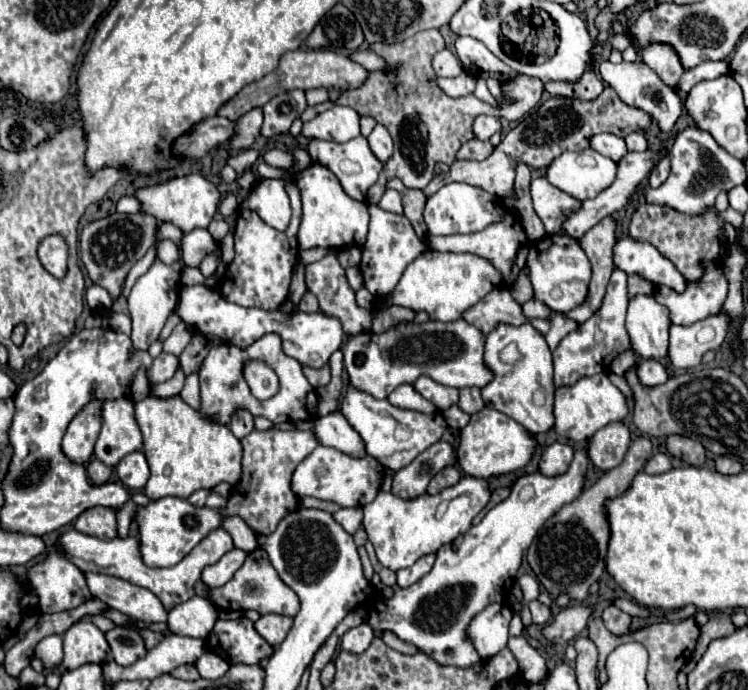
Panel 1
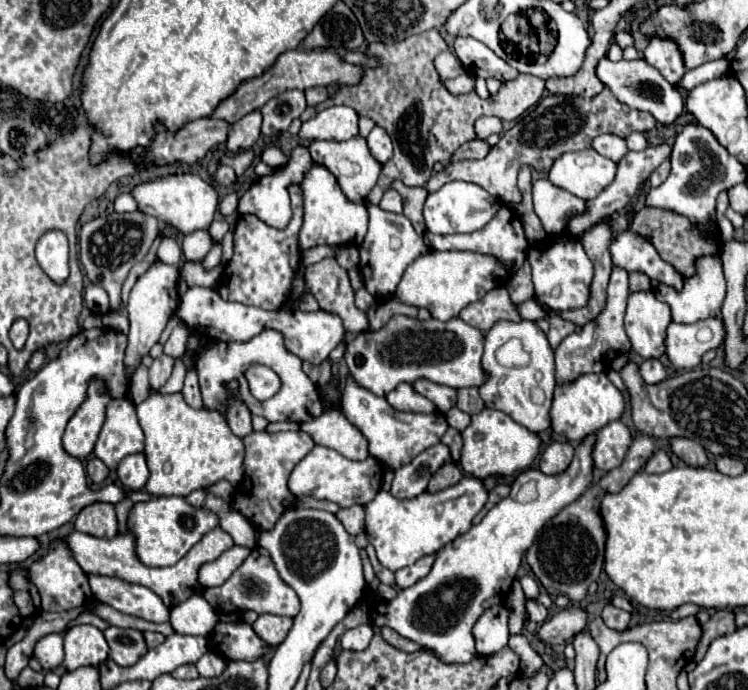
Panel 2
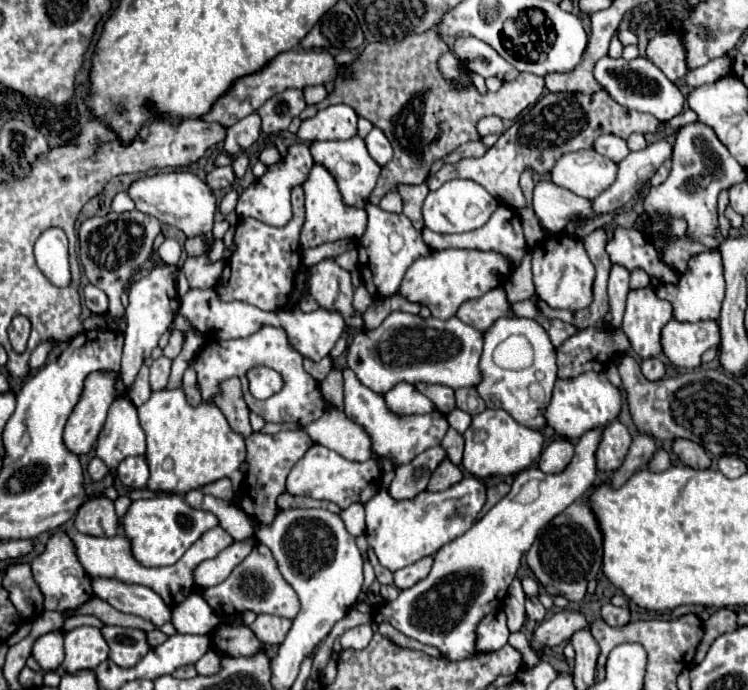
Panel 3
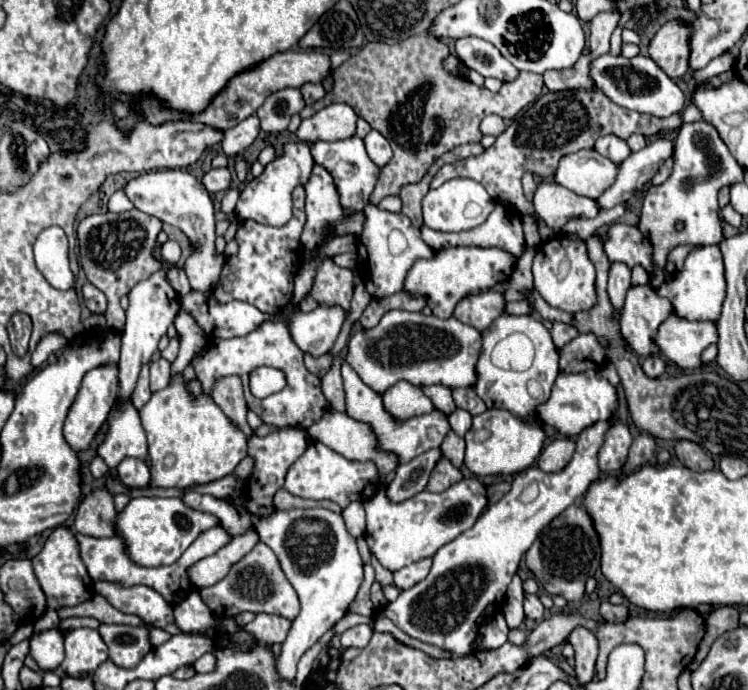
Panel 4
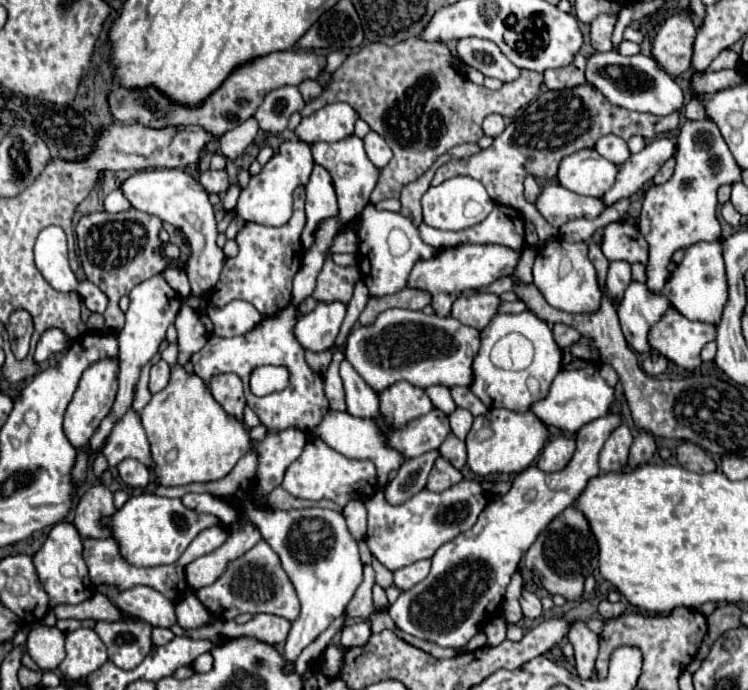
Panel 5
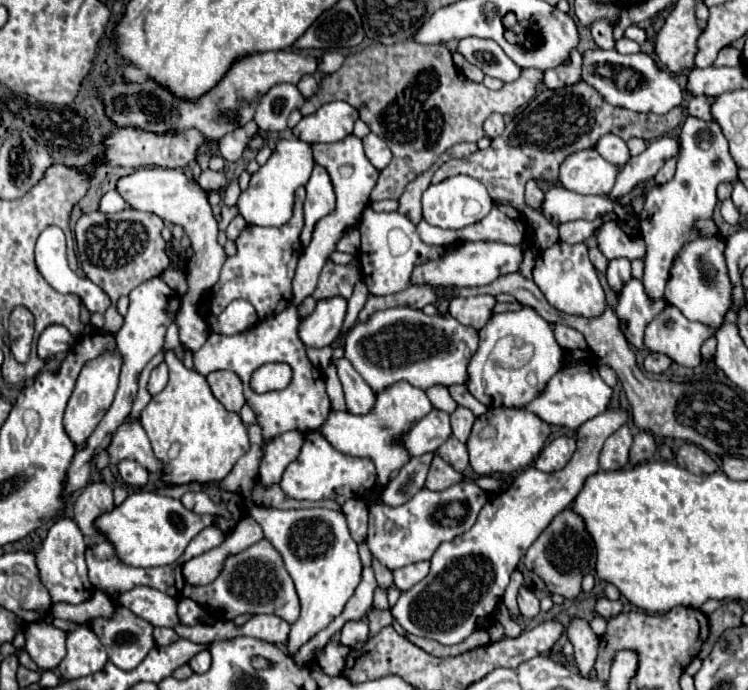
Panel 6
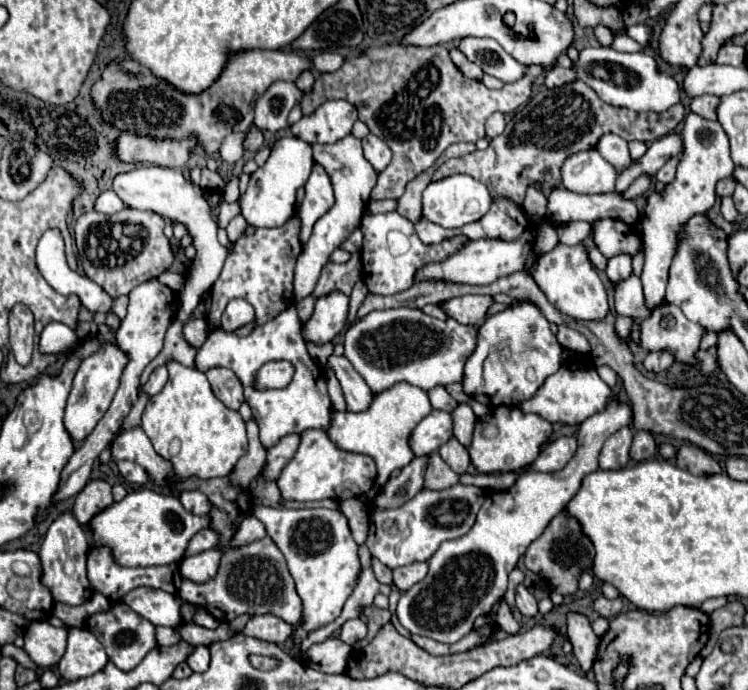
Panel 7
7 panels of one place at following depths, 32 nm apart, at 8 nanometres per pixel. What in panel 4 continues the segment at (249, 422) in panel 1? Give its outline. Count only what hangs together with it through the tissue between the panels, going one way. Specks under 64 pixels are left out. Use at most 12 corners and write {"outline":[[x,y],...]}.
{"outline":[[238,376],[220,378],[212,400],[246,436],[252,428]]}

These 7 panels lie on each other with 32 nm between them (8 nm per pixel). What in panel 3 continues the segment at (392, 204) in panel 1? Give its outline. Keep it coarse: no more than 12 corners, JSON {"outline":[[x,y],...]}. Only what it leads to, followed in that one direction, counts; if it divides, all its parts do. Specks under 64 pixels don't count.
{"outline":[[388,192],[380,200],[386,212],[402,212],[400,194]]}

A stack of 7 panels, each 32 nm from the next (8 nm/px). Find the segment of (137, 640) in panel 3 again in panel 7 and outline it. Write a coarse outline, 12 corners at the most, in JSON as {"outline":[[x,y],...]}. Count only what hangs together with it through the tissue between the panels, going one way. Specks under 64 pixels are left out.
{"outline":[[126,604],[86,620],[128,672],[156,648],[154,624]]}

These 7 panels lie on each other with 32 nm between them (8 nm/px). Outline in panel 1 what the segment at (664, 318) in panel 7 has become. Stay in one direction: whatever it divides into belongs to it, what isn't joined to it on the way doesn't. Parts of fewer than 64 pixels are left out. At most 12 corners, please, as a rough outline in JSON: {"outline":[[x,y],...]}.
{"outline":[[724,312],[670,326],[670,362],[694,368],[718,352],[730,328]]}

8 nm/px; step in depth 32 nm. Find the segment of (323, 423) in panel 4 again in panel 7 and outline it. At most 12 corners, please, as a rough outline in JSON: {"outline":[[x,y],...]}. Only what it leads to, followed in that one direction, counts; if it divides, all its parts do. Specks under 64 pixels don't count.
{"outline":[[408,382],[358,414],[334,412],[326,434],[372,456],[376,482],[414,458],[408,436],[432,404]]}

